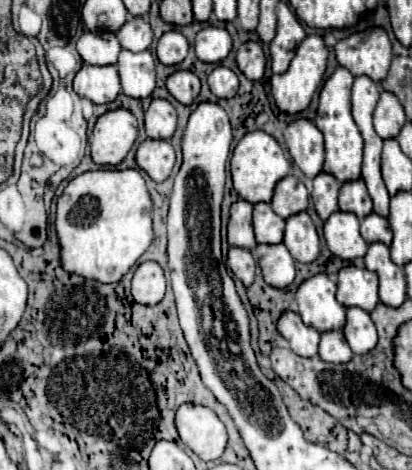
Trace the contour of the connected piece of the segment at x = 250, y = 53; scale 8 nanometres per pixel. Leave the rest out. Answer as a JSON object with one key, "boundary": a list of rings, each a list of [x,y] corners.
{"boundary":[[[244,42],[238,48],[236,54],[236,62],[238,68],[242,70],[242,74],[250,80],[260,80],[264,76],[264,68],[266,68],[266,56],[262,52],[262,46],[258,42]]]}

